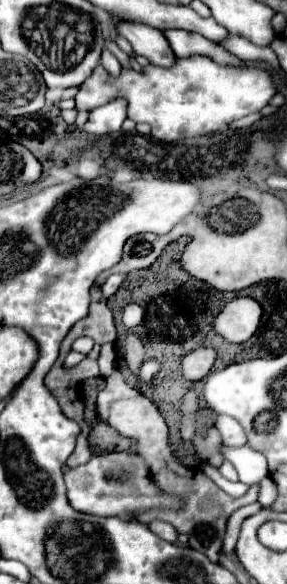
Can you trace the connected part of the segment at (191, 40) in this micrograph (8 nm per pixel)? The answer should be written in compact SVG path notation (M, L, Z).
M163 30L163 34L177 58L205 54L205 56L213 58L215 62L221 62L227 66L231 66L231 64L243 66L243 62L239 58L233 58L233 54L225 54L225 50L221 50L221 46L217 46L215 42L209 42L207 38L201 38L201 34L193 34L187 30Z

